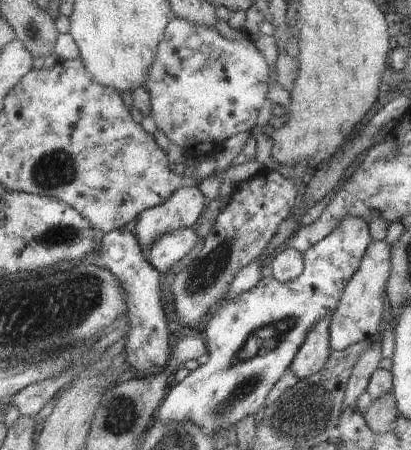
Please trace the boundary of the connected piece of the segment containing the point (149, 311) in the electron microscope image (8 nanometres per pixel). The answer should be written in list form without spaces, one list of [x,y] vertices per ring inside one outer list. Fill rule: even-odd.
[[[120,228],[104,234],[98,247],[104,267],[110,270],[122,284],[127,299],[127,319],[129,331],[127,343],[127,361],[130,365],[130,377],[145,380],[163,372],[172,355],[174,338],[168,330],[168,319],[164,307],[160,304],[162,278],[158,270],[146,259],[136,235],[130,229]]]

